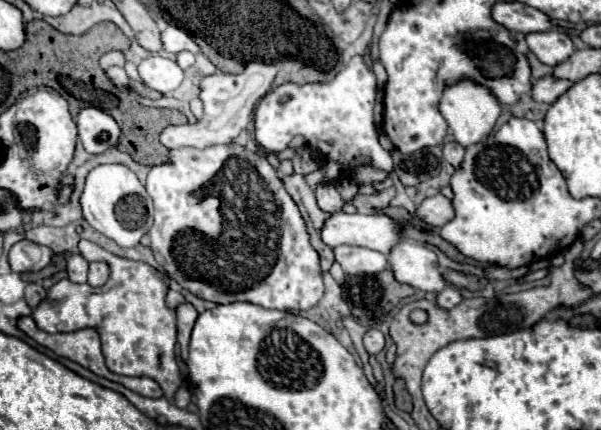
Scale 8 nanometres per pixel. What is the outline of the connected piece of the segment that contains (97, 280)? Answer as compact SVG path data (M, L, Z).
M91 262L89 264L89 286L97 288L97 286L103 286L109 278L109 266L103 264L103 262Z

